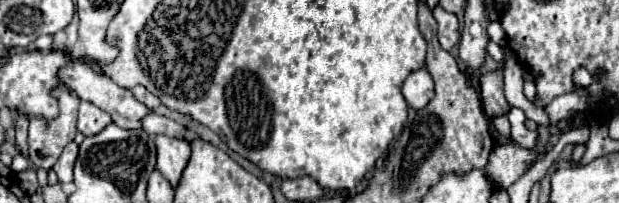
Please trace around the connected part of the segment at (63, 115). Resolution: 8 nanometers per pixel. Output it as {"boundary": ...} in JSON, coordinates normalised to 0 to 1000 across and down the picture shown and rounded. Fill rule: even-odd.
{"boundary":[[[110,429],[84,438],[84,478],[94,498],[97,557],[87,586],[71,586],[65,567],[48,576],[45,626],[45,783],[55,823],[84,833],[94,793],[100,734],[120,695],[123,576],[129,488]]]}

